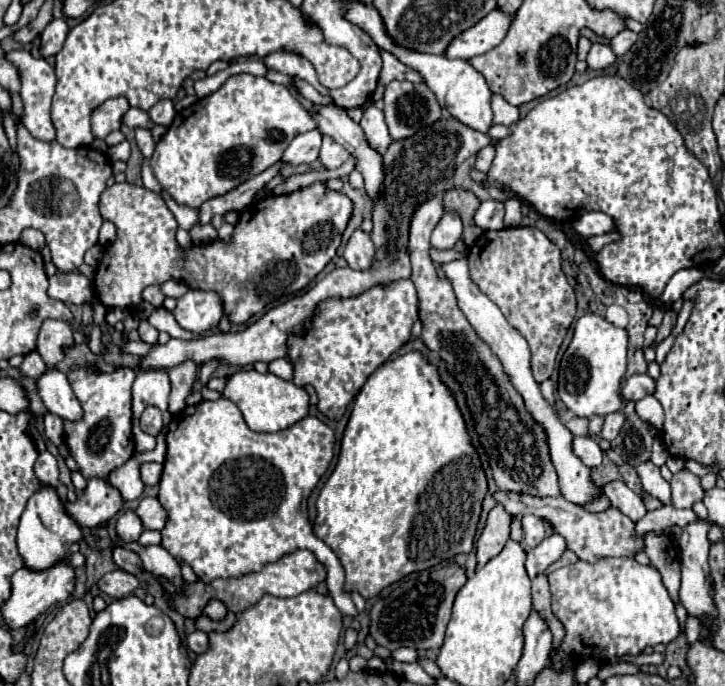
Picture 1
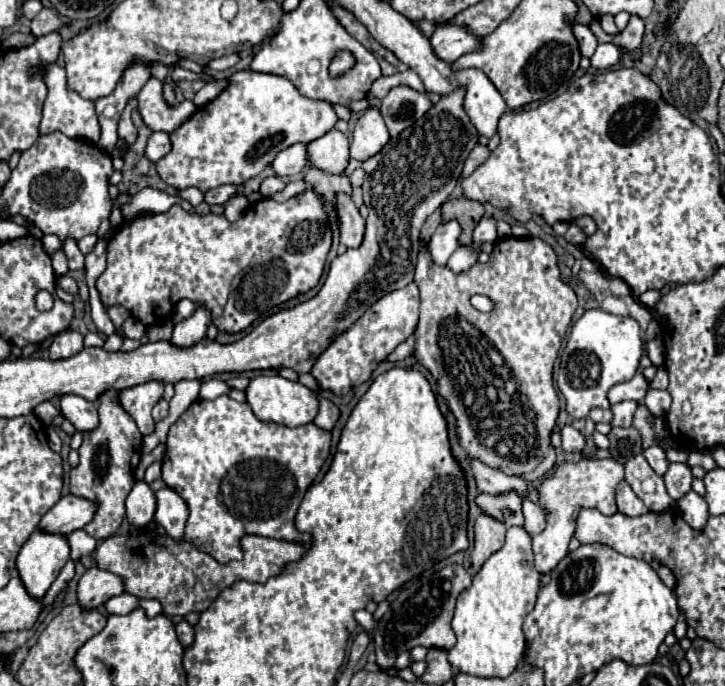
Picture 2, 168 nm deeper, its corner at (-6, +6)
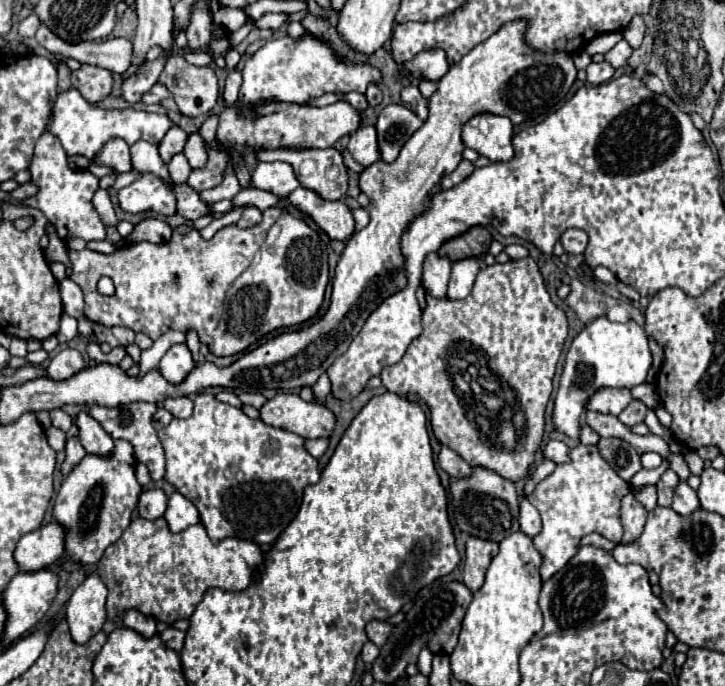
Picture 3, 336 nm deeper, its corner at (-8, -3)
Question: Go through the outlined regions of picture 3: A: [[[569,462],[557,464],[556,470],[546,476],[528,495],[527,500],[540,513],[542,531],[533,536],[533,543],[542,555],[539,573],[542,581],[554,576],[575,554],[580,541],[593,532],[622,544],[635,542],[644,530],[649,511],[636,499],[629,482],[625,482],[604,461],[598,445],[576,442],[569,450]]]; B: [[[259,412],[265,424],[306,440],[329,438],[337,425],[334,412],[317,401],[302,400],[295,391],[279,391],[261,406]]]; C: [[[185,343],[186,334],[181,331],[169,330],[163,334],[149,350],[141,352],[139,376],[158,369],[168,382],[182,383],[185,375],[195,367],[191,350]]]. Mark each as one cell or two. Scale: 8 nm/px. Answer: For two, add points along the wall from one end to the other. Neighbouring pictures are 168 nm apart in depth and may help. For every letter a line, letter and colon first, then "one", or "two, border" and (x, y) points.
A: two, border (631, 492), (627, 493), (620, 501), (621, 542)
B: one
C: two, border (184, 344), (175, 344), (159, 360), (157, 368)

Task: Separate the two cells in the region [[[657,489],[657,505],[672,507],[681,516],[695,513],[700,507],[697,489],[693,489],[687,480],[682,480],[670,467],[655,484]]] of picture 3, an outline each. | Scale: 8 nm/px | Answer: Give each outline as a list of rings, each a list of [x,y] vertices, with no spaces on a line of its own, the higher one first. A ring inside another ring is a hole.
[[[670,467],[662,473],[662,476],[660,476],[658,482],[655,484],[657,489],[657,505],[671,507],[674,489],[676,489],[676,485],[680,479],[677,473],[671,470]]]
[[[680,479],[676,489],[674,489],[671,507],[681,516],[695,513],[701,508],[700,501],[697,498],[697,489],[691,488],[687,480]]]

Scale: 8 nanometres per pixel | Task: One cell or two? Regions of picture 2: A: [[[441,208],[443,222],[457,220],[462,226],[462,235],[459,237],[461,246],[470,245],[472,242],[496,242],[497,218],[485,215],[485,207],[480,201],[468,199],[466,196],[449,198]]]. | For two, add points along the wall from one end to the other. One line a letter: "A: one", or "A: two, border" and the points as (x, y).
A: two, border (484, 215), (473, 228), (473, 241)

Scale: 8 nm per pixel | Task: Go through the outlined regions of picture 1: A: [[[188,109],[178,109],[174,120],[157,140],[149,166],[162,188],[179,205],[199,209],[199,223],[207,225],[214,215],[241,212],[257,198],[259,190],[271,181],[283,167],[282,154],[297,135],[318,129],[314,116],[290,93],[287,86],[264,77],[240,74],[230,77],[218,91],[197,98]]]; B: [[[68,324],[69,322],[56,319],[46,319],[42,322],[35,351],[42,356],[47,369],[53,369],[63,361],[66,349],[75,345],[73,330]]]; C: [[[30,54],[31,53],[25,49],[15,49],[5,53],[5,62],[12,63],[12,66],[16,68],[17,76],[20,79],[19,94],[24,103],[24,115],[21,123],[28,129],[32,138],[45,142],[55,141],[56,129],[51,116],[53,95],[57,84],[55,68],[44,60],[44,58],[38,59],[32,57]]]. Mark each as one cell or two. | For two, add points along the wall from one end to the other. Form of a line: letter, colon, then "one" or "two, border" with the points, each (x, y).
A: two, border (280, 162), (276, 162), (230, 190), (208, 198), (199, 208)
B: one
C: one

